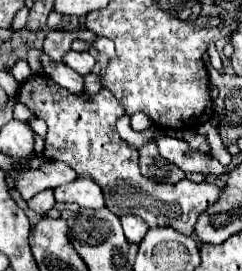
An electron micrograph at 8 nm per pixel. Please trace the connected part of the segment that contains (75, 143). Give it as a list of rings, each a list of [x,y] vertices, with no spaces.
[[[30,76],[18,86],[16,100],[26,104],[30,112],[48,124],[44,155],[48,160],[66,162],[78,176],[92,178],[104,190],[106,208],[116,216],[134,214],[140,216],[148,226],[172,226],[174,230],[190,236],[198,216],[212,204],[218,202],[222,188],[210,182],[182,180],[172,186],[156,184],[146,180],[138,170],[138,150],[130,148],[116,132],[116,122],[124,116],[122,104],[114,94],[102,88],[90,102],[66,94],[48,76]]]

